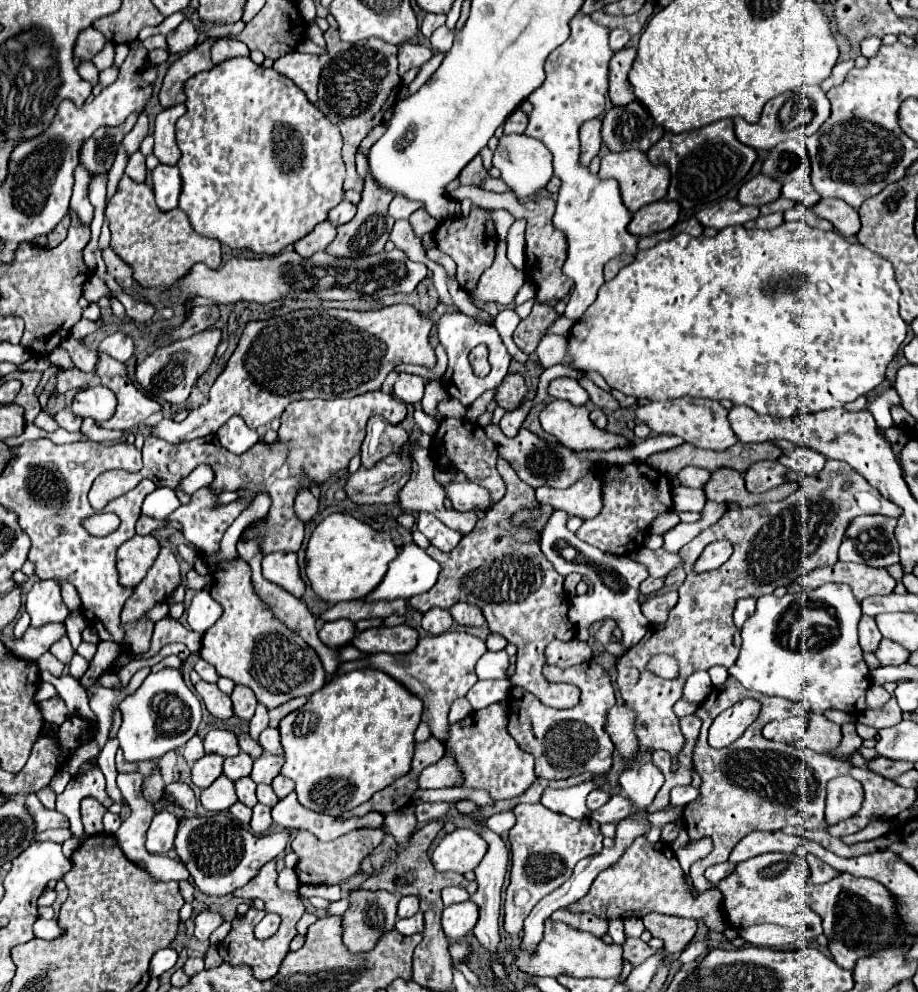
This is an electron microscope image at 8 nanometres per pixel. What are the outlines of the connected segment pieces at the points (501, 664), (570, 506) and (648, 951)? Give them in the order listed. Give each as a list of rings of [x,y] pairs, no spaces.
[[[486,652],[476,664],[476,674],[478,674],[480,680],[504,678],[508,664],[510,662],[508,662],[508,654],[506,652]]]
[[[588,474],[566,490],[542,486],[542,488],[536,488],[536,500],[550,504],[556,510],[564,510],[566,514],[572,514],[572,516],[594,518],[600,514],[604,506],[602,480],[598,478],[598,474]]]
[[[626,936],[626,942],[624,942],[624,960],[630,962],[634,968],[640,966],[652,954],[656,954],[656,950],[650,948],[646,942],[642,942],[640,938]]]

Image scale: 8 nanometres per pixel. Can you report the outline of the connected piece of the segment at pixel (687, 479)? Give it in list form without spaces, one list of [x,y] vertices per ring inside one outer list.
[[[696,466],[682,468],[678,476],[680,476],[680,482],[684,486],[690,486],[690,488],[704,488],[706,482],[710,480],[710,472],[702,470],[702,468],[696,468]]]

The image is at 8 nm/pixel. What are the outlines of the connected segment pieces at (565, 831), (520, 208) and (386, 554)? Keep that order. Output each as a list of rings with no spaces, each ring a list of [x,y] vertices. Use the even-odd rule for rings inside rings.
[[[516,804],[512,812],[516,816],[516,826],[510,830],[512,870],[504,904],[504,930],[508,934],[518,934],[532,908],[572,876],[578,860],[602,850],[604,836],[598,822],[590,818],[574,820],[542,804]]]
[[[458,186],[454,192],[450,192],[450,198],[462,202],[464,198],[470,198],[474,206],[482,206],[482,208],[492,208],[492,210],[508,210],[514,218],[526,218],[528,220],[528,226],[526,226],[526,272],[530,274],[530,280],[538,286],[538,292],[536,292],[536,298],[516,306],[516,314],[524,320],[532,310],[532,304],[536,300],[546,300],[548,304],[554,304],[562,298],[566,298],[574,286],[574,280],[566,278],[564,272],[562,272],[562,266],[566,262],[566,256],[568,256],[568,242],[566,242],[566,236],[556,230],[552,226],[552,216],[554,216],[554,208],[556,208],[556,202],[548,196],[536,196],[532,200],[528,200],[526,204],[518,202],[516,196],[512,192],[506,192],[506,194],[496,194],[496,192],[488,192],[488,190],[482,190],[478,186]]]
[[[330,514],[312,532],[306,550],[306,574],[312,590],[330,604],[366,598],[384,578],[388,562],[398,556],[390,534],[352,518],[350,514]]]

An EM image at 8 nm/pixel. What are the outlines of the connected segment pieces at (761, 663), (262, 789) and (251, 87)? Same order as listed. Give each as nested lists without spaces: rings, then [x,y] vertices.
[[[824,584],[816,590],[786,594],[782,598],[776,598],[774,594],[760,596],[756,612],[742,626],[744,644],[738,660],[728,668],[728,672],[750,691],[794,702],[806,700],[812,704],[814,710],[820,712],[830,708],[852,714],[864,712],[868,708],[866,690],[870,688],[870,670],[858,644],[860,618],[860,602],[854,598],[852,590],[846,584]]]
[[[260,784],[258,786],[258,802],[266,804],[266,806],[274,806],[278,802],[278,796],[274,794],[270,784]]]
[[[236,58],[236,60],[226,60],[224,64],[214,66],[208,72],[200,72],[192,76],[186,84],[186,114],[178,120],[176,124],[176,138],[178,138],[178,148],[182,150],[182,158],[178,160],[178,168],[182,172],[182,194],[180,194],[180,208],[188,214],[194,230],[206,238],[218,238],[222,244],[228,244],[230,248],[248,248],[258,254],[280,254],[286,246],[298,242],[304,238],[308,232],[314,230],[316,224],[324,222],[328,218],[328,212],[338,206],[344,198],[342,182],[346,178],[346,166],[342,162],[342,134],[332,124],[292,80],[286,76],[278,74],[274,68],[264,68],[254,64],[250,58]]]

